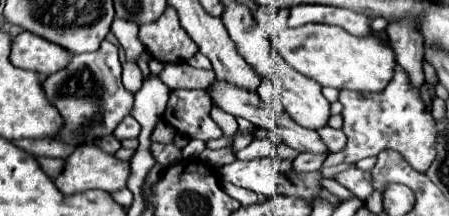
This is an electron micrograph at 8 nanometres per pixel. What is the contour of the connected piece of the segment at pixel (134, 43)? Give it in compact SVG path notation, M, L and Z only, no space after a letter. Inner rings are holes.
M115 18L113 26L111 26L111 32L113 32L115 38L119 40L119 44L125 48L127 60L129 60L129 62L135 62L135 58L143 52L143 44L141 44L141 40L139 40L139 26L135 26L133 22Z

